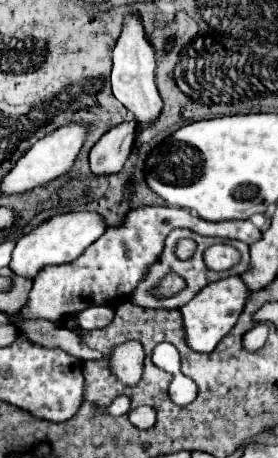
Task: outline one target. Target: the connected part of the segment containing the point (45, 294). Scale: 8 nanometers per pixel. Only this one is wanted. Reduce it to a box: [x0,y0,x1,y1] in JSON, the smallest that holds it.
[22,206,262,322]

